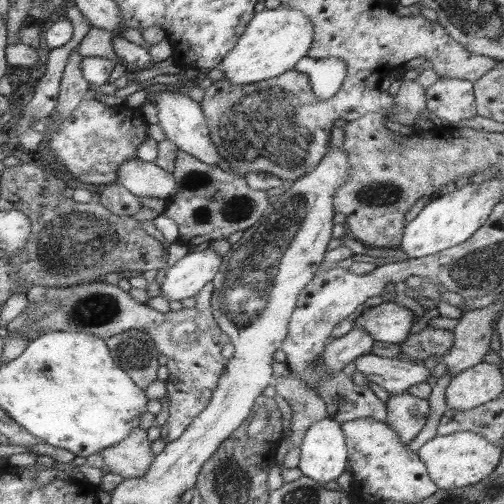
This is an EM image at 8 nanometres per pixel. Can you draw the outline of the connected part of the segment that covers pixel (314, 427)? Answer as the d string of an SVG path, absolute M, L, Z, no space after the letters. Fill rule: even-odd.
M325 416L325 420L317 420L307 426L307 432L297 448L301 452L297 468L319 486L345 472L347 446L341 424L335 420Z

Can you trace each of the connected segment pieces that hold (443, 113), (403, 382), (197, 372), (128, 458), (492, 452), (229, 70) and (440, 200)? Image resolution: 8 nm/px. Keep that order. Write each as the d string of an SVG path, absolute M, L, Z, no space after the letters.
M439 80L425 90L427 112L435 114L443 126L459 126L477 116L475 92L469 80Z
M371 352L355 360L355 370L361 372L369 382L375 382L377 386L381 386L387 394L407 392L417 384L425 384L433 372L433 370L427 370L425 364L377 358Z
M207 282L195 298L193 308L181 308L177 312L157 312L151 310L147 304L135 302L129 292L123 292L117 288L117 284L87 284L77 288L69 288L69 298L63 296L61 306L47 314L39 324L33 328L35 334L47 334L47 332L83 332L93 334L103 340L121 334L121 332L147 332L157 348L157 354L167 358L167 420L163 424L163 430L167 432L167 440L177 440L187 426L207 408L209 400L213 398L213 390L217 388L219 376L225 368L225 362L221 358L223 344L229 344L229 336L215 324L213 318L213 282Z
M137 426L127 432L123 442L103 448L99 456L103 458L103 464L109 472L123 478L135 478L143 476L155 458L149 450L149 444L151 442L147 440L147 430L141 430Z
M453 432L449 436L435 436L429 442L425 442L417 450L421 462L427 466L429 478L435 482L437 490L455 490L473 486L475 482L485 480L495 466L501 460L501 450L489 442L485 442L481 436L471 432Z
M287 8L257 12L251 18L251 22L245 26L243 34L237 38L231 52L223 56L217 74L221 74L223 80L237 86L271 80L275 76L293 70L295 64L307 56L311 40L313 40L311 24L303 14Z
M487 180L479 186L473 186L471 182L455 192L449 192L445 196L437 196L431 202L425 204L425 208L405 224L401 242L397 248L409 258L409 260L421 260L427 256L441 254L443 250L455 248L457 244L463 244L469 240L489 218L493 206L499 202L503 192L503 186L499 180Z

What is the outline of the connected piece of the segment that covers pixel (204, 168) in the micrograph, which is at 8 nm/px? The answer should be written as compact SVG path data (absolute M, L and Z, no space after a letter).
M177 150L173 166L173 178L179 184L179 196L167 200L163 216L171 218L179 226L179 244L183 246L193 248L201 242L227 240L227 236L233 232L245 232L271 206L263 190L253 190L245 178L235 172L225 172L217 166L203 164L181 150Z

